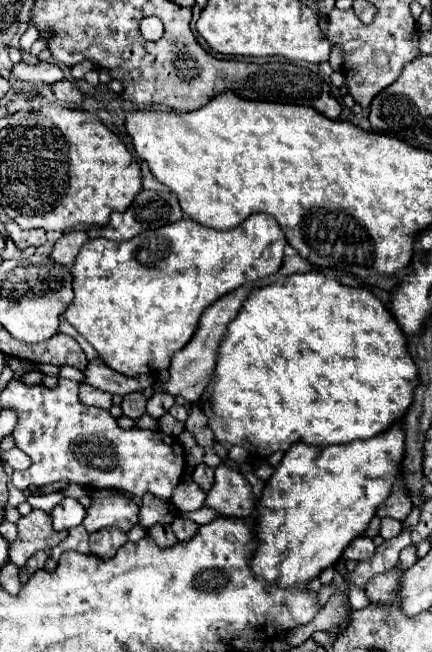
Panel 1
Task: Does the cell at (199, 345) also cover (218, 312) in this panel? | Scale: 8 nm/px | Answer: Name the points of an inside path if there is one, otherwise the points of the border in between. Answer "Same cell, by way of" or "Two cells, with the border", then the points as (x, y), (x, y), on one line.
Same cell, by way of (199, 344)

